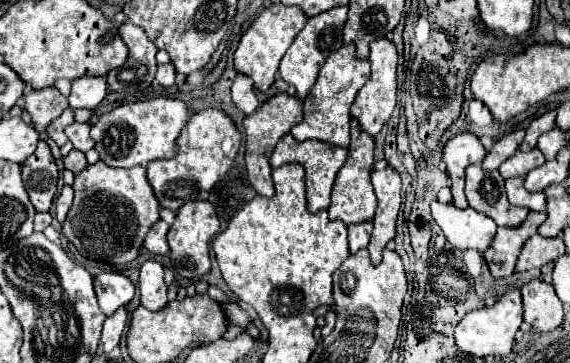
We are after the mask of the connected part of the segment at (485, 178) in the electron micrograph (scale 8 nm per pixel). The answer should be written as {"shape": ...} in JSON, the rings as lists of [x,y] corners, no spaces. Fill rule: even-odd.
{"shape":[[[471,165],[467,169],[465,195],[475,211],[491,217],[499,227],[517,227],[529,213],[527,209],[513,207],[509,203],[505,179],[497,171],[487,173],[479,165]]]}

